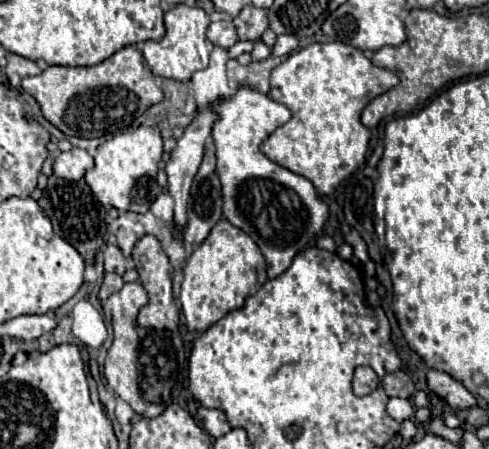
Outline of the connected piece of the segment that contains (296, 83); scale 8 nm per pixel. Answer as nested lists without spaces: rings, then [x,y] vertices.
[[[332,41],[332,43],[310,43],[302,51],[294,51],[270,73],[270,97],[276,103],[286,105],[292,111],[292,119],[278,127],[264,143],[262,153],[274,163],[306,177],[312,181],[320,195],[332,193],[346,177],[350,177],[366,161],[370,131],[362,125],[360,115],[364,107],[378,95],[398,85],[398,77],[382,67],[372,65],[366,53],[360,49]]]

